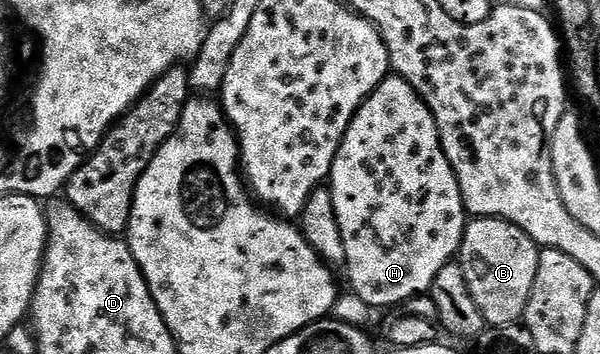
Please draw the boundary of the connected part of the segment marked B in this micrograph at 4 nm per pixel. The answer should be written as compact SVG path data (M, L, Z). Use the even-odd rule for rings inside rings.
M474 218L467 221L460 265L468 292L487 327L513 326L523 321L526 305L532 296L532 284L536 284L539 253L540 247L508 220Z

